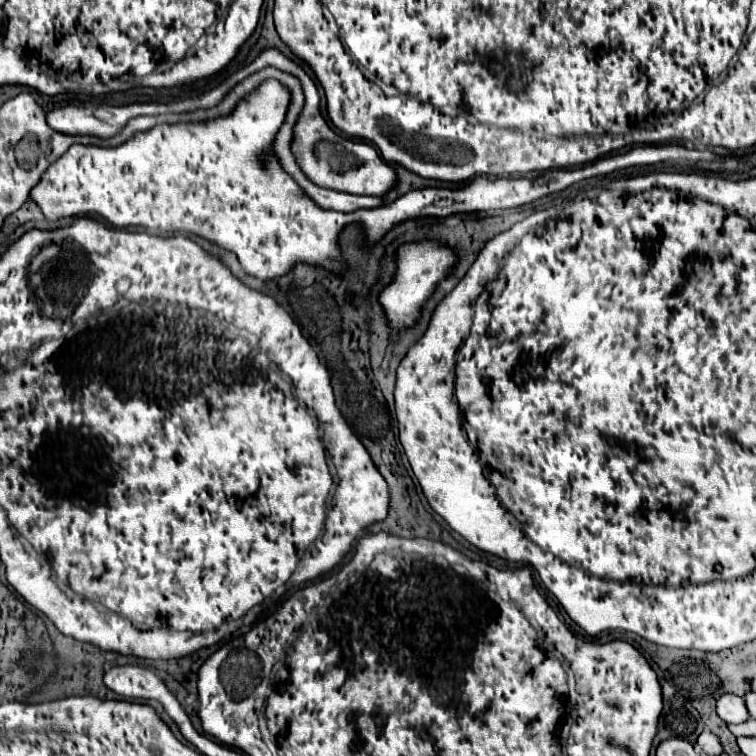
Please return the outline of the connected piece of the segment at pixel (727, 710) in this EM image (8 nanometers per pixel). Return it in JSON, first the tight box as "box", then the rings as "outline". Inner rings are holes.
{"box":[717,694,751,724],"outline":[[[727,694],[727,696],[719,698],[717,714],[727,724],[743,724],[743,722],[747,722],[751,718],[749,710],[745,706],[745,700],[741,696],[735,696],[735,694]]]}

